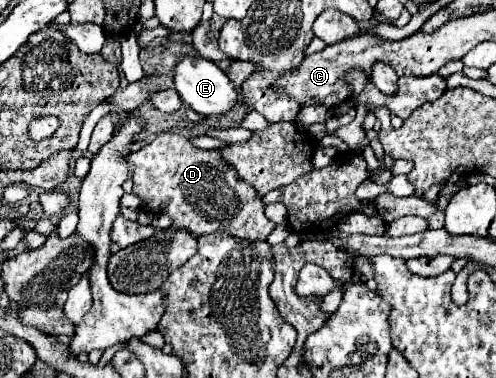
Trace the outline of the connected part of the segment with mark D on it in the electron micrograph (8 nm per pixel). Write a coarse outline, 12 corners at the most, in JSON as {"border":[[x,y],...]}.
{"border":[[179,133],[133,151],[141,211],[267,239],[261,197]]}

